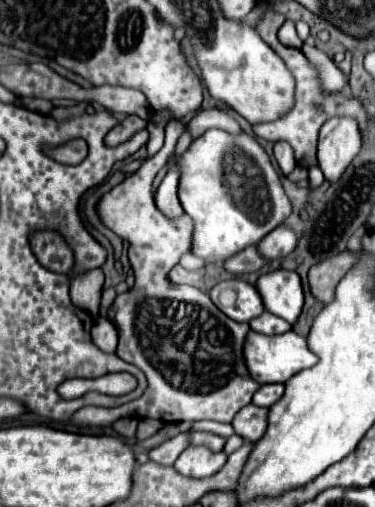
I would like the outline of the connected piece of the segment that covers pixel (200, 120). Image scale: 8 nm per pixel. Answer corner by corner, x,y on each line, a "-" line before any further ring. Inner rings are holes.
213,107
213,109
199,109
199,113
191,119
191,123
187,127
191,129
193,139
199,137
209,127
221,127
221,129
225,129
229,133
239,133
241,131
239,123
225,109
217,109
217,107

